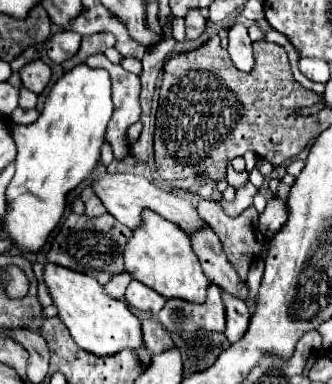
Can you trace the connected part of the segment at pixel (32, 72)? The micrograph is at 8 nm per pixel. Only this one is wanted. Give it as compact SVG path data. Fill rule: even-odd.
M33 60L33 62L27 62L21 70L19 70L19 76L23 80L23 86L35 94L41 94L43 88L47 86L49 78L51 78L51 68L43 62L43 60Z

